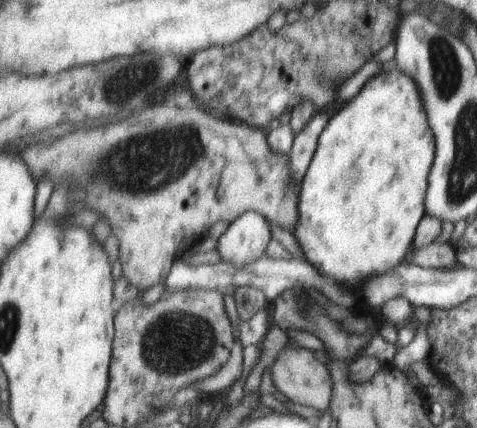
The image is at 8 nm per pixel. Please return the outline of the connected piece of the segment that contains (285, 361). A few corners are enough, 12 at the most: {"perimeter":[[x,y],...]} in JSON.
{"perimeter":[[285,346],[271,372],[289,400],[331,408],[334,378],[314,350]]}

